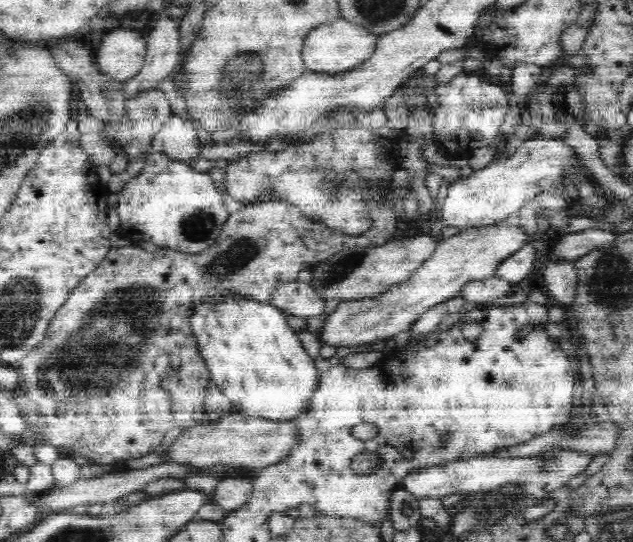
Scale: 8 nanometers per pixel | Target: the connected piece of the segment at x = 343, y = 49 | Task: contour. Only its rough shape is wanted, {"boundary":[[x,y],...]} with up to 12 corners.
{"boundary":[[345,19],[308,33],[307,72],[334,76],[366,61],[379,36]]}

